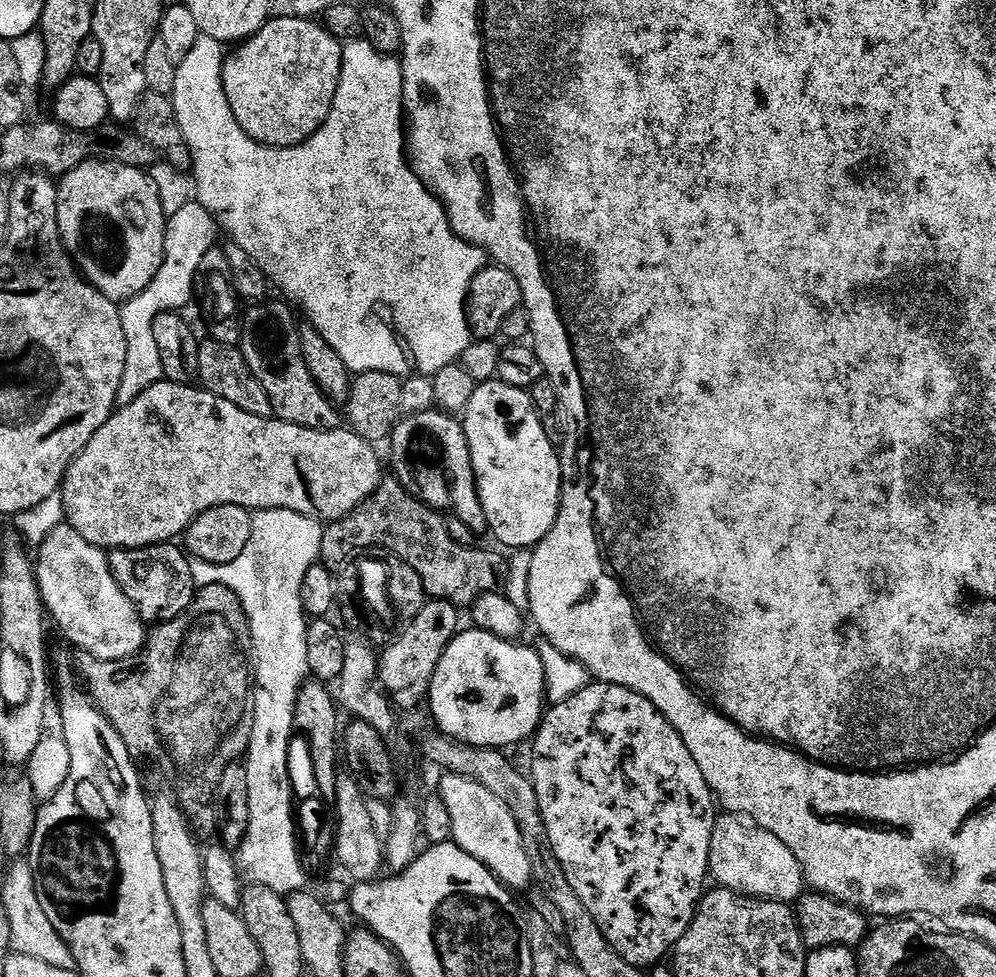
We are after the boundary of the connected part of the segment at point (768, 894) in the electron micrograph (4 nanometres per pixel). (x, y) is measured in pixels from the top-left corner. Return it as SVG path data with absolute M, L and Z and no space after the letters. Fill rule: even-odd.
M724 814L717 819L708 866L711 879L716 879L721 889L749 898L794 902L806 888L804 872L792 851L759 824L745 822L736 814Z

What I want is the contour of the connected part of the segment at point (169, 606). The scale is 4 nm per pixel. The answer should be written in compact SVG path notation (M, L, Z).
M165 542L151 544L149 548L117 548L108 552L108 565L118 586L122 586L126 598L136 607L137 617L149 620L152 626L184 613L198 591L189 557L176 546Z

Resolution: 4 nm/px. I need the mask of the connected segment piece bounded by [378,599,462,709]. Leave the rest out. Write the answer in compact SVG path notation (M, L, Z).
M429 599L422 610L418 610L418 614L403 625L399 635L383 645L384 653L381 651L378 656L378 683L385 690L393 688L396 691L394 700L401 709L412 708L427 697L432 675L446 646L461 631L460 616L456 612L459 612L457 605L445 600Z

